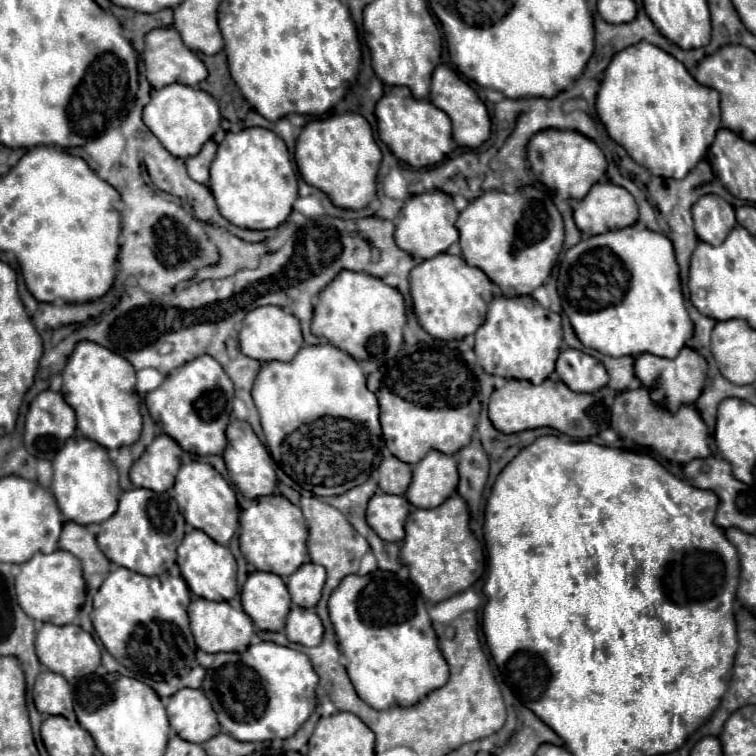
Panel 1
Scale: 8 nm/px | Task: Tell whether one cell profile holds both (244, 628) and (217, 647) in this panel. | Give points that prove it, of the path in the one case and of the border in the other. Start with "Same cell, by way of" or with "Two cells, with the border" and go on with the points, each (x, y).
Same cell, by way of (241, 639)

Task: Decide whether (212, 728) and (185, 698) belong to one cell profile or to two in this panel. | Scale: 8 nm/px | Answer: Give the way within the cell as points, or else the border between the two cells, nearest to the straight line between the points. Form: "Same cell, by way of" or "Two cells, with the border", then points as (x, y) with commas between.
Same cell, by way of (205, 726), (189, 717), (179, 704)

